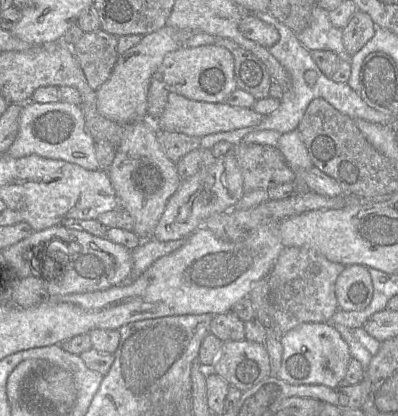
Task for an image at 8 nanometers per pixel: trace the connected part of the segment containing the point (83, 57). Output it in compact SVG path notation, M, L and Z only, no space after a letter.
M99 29L84 33L71 48L89 86L96 91L108 80L118 60L117 37Z

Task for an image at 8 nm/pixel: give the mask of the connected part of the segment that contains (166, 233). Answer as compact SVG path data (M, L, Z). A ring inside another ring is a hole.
M229 152L215 160L214 164L207 168L200 168L192 177L182 180L177 191L169 198L164 212L153 231L152 238L160 242L169 242L186 239L194 233L203 221L214 213L228 212L244 194L243 178L234 154Z

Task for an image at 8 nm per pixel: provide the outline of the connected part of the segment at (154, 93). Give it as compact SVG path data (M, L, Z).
M215 44L179 47L164 57L152 75L147 94L148 120L156 122L159 119L169 93L176 93L190 100L219 103L225 102L236 88L234 58L228 49Z

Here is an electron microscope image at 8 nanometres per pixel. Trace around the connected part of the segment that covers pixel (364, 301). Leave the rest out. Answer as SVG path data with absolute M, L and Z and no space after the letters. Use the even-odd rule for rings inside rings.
M363 265L346 266L335 283L338 307L344 311L362 311L373 297L372 279Z

